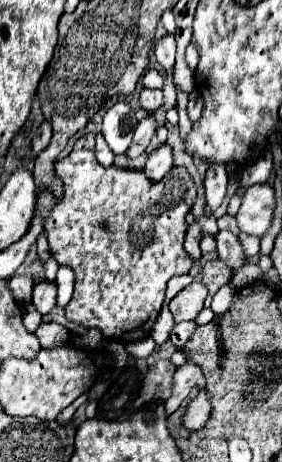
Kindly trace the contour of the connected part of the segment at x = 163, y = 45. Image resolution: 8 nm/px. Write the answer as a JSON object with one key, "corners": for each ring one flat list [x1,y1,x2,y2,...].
{"corners":[[167,34,161,40,157,40,153,52,155,52,155,58,161,64,161,68,165,68,165,70,173,68,173,64,175,64,175,36]]}

